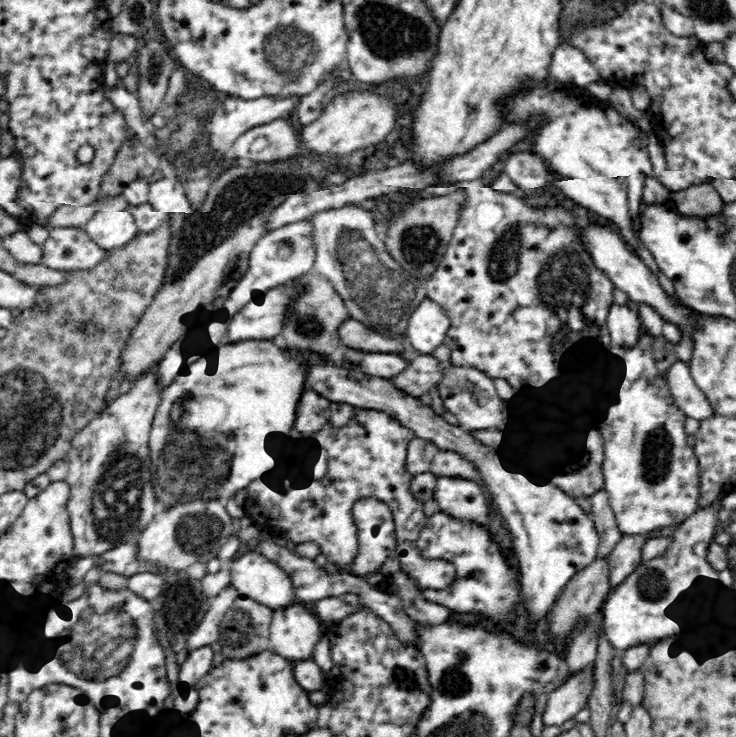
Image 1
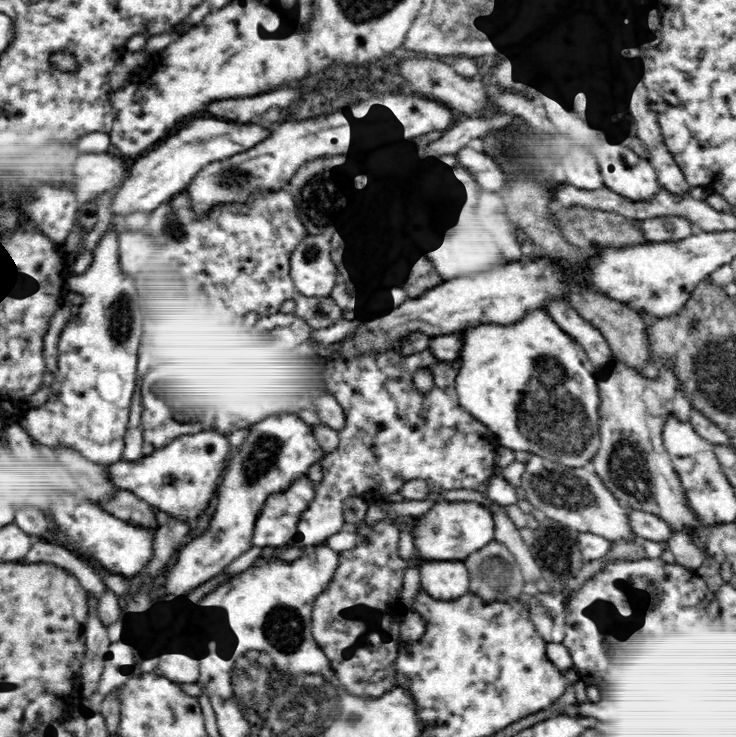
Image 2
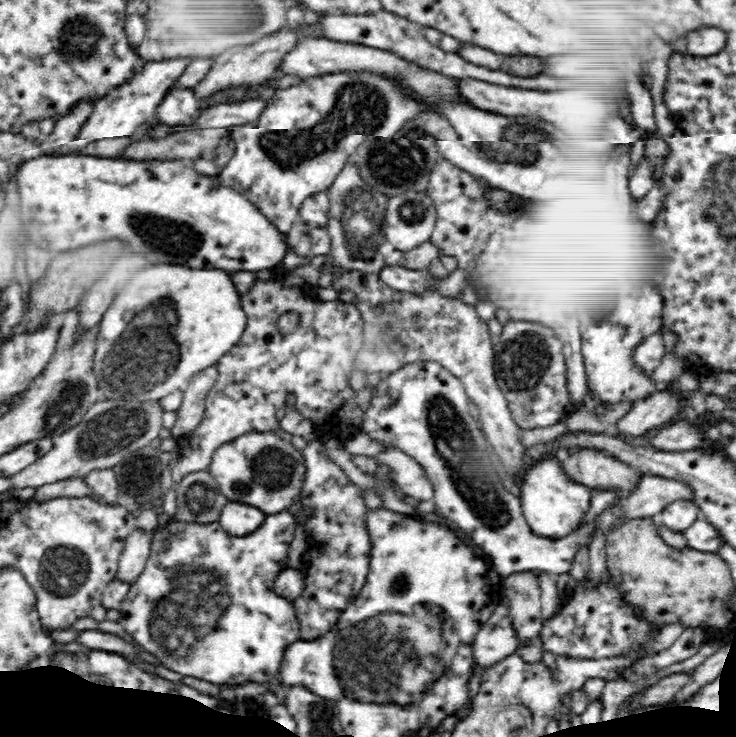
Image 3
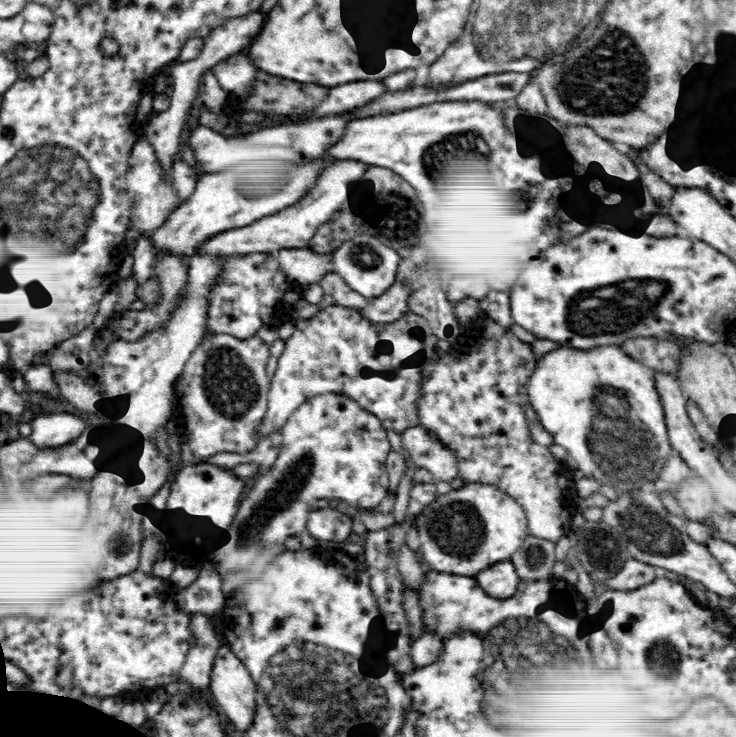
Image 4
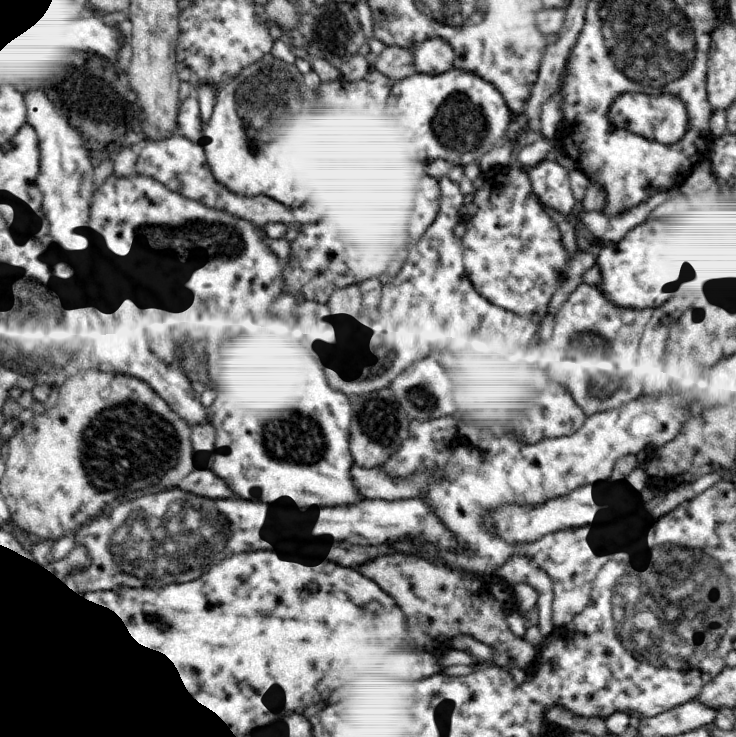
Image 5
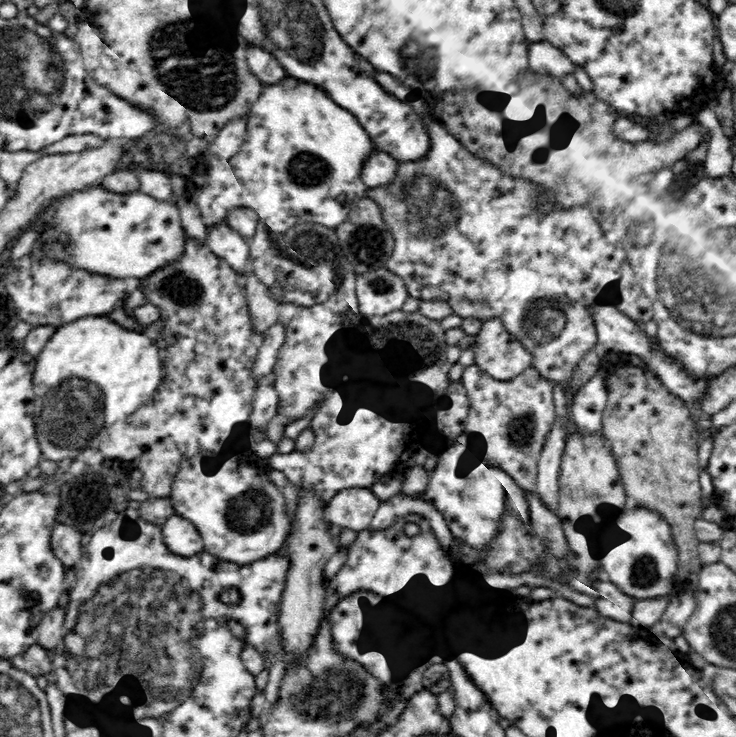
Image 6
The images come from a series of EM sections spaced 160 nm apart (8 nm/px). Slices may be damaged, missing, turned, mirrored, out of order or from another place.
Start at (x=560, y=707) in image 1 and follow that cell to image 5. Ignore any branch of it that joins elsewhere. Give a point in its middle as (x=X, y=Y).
(x=728, y=59)

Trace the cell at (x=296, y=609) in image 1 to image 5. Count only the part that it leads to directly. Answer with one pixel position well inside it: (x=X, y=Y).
(x=434, y=55)

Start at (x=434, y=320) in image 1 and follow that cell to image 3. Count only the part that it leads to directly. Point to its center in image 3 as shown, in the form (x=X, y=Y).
(x=409, y=218)

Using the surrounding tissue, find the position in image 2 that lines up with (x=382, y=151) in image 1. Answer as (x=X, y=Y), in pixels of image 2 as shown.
(x=385, y=93)

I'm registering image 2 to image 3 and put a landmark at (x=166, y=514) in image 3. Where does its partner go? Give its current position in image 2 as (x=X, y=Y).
(x=526, y=586)

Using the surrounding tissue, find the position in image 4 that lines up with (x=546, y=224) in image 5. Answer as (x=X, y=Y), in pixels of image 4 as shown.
(x=323, y=486)

